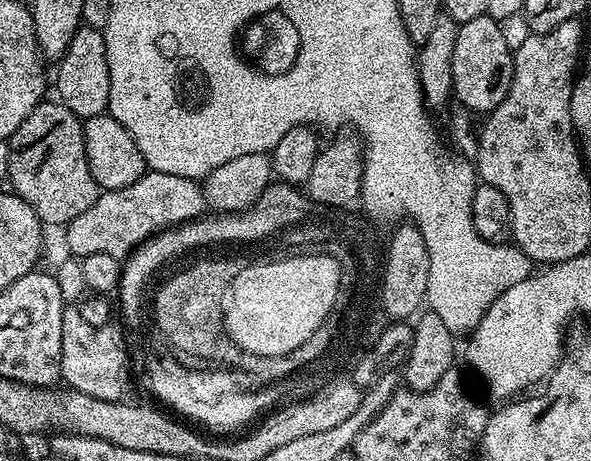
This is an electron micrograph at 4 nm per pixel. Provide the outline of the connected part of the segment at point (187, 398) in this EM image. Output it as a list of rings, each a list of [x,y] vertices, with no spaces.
[[[165,356],[162,361],[156,362],[156,366],[152,366],[152,382],[156,382],[156,390],[160,390],[159,401],[169,411],[175,412],[181,419],[201,422],[202,425],[217,430],[220,433],[217,435],[220,436],[231,435],[241,431],[238,429],[242,426],[255,423],[261,415],[281,401],[279,385],[264,384],[251,390],[234,391],[229,388],[226,380],[222,380],[220,374],[210,370],[189,370],[171,356]]]

